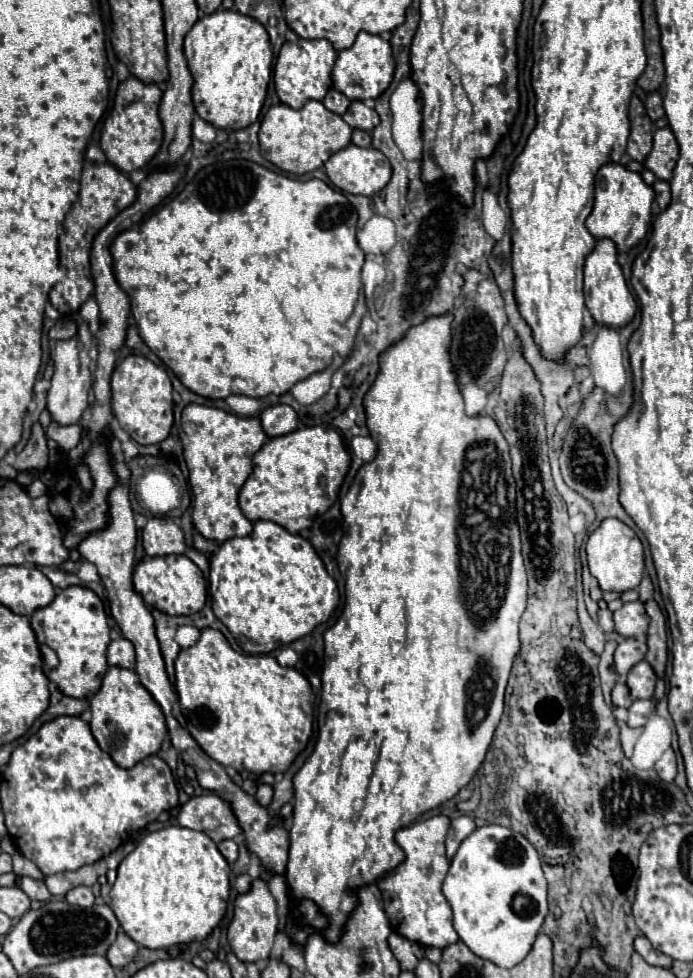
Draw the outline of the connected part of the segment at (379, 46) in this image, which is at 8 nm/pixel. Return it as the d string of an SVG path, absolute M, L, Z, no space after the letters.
M360 32L354 46L338 52L338 58L332 70L334 88L340 90L350 100L378 98L390 86L392 76L394 76L394 56L392 56L390 42L368 32Z

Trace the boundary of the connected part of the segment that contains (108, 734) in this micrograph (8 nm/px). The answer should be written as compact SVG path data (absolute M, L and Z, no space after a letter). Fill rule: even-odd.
M112 666L108 668L102 688L90 698L92 720L90 728L98 746L110 754L120 768L132 768L146 756L158 754L164 738L168 736L166 716L152 694L140 684L134 670Z

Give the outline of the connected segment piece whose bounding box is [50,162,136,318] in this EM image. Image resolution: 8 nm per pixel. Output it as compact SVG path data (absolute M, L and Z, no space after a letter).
M84 164L80 180L80 198L76 206L66 214L64 236L60 238L60 260L64 260L66 276L50 290L50 304L64 316L76 316L80 306L92 296L92 274L90 274L90 248L94 236L124 208L136 200L136 188L126 174L116 170L116 166L104 164Z

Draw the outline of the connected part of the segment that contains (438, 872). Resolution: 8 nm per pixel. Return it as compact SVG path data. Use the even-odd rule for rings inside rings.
M436 814L428 820L414 822L396 832L396 842L406 852L406 862L400 864L392 874L378 882L382 892L384 910L388 914L390 926L396 934L418 942L426 948L446 948L458 942L458 934L452 928L452 910L440 890L442 880L448 872L448 858L444 852L444 838L448 832L448 818Z

